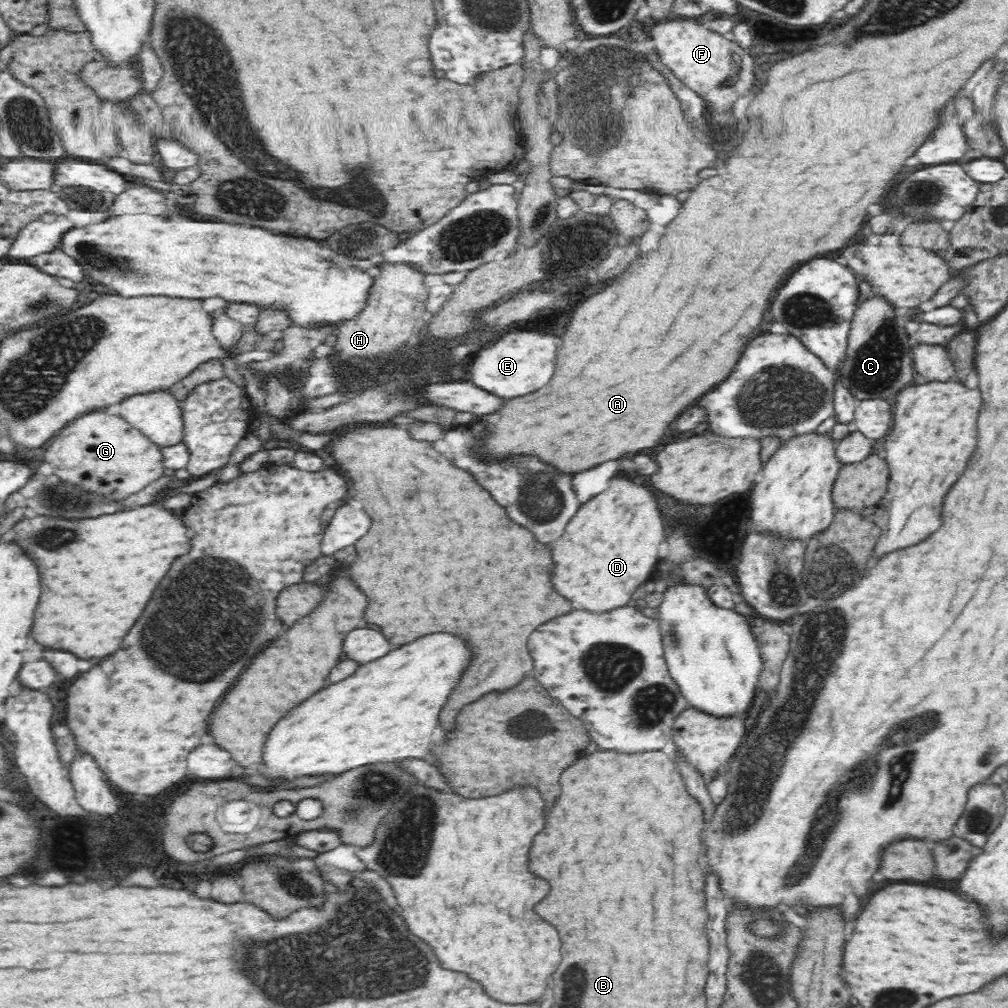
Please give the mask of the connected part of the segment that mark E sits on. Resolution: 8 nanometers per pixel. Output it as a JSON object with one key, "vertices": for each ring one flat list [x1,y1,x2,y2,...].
{"vertices":[[512,332,490,344,488,348,481,347,478,356,471,360,470,376,468,380,487,392,495,393,504,400,518,398,522,394,534,392,536,388,544,386,552,372,554,360,558,352,558,338,552,334,540,332]]}

